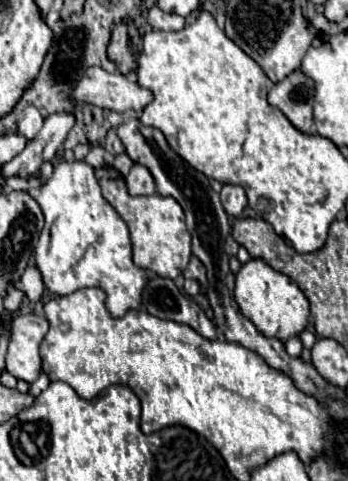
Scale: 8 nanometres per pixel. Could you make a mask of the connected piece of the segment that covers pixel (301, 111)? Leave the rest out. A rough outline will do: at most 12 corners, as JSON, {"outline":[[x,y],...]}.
{"outline":[[301,70],[269,90],[297,130],[315,134],[313,82]]}

